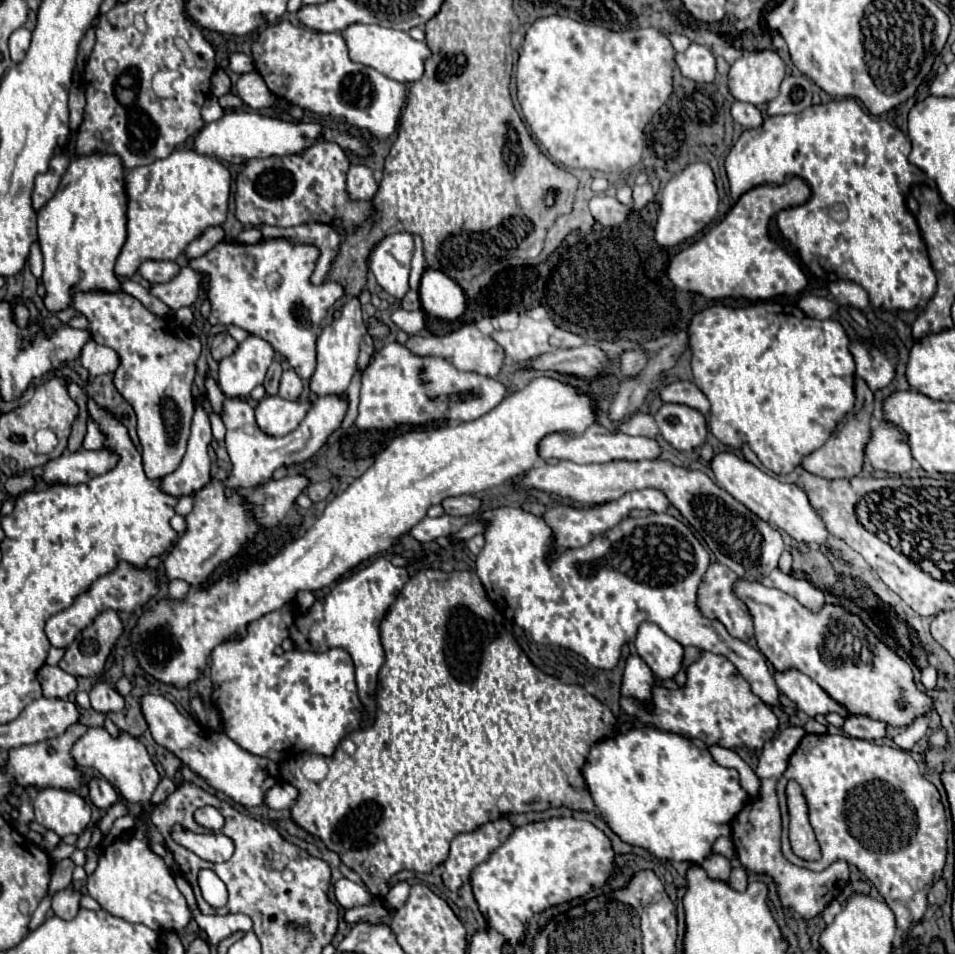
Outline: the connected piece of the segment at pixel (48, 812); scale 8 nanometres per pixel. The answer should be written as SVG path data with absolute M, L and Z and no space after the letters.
M44 788L34 798L32 806L34 806L36 822L48 830L54 830L58 836L70 836L70 834L80 836L86 830L86 826L90 824L90 806L86 804L86 800L82 796L78 796L76 792L70 792L70 790Z

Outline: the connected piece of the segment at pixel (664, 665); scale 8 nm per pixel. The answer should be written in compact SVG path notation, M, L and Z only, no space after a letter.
M642 622L638 626L634 646L658 678L672 678L682 666L684 648L666 636L654 622Z

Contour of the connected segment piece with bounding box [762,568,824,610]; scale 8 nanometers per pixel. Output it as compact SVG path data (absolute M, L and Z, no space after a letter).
M774 568L766 578L762 578L762 584L768 588L778 588L790 596L794 596L800 604L804 604L810 610L818 610L824 604L824 592L816 588L806 578L796 578L792 574L784 574L780 568Z

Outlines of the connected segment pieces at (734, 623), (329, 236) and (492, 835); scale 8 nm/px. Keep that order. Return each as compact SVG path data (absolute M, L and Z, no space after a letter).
M720 562L710 564L702 582L700 582L700 588L698 588L698 608L700 608L702 616L722 622L732 638L748 642L754 636L752 614L750 614L748 606L734 594L734 584L736 582L738 582L738 574L734 574L728 566L722 566Z
M262 224L260 226L260 232L264 238L288 238L296 244L316 244L322 252L320 260L318 260L318 266L314 270L314 276L312 276L312 282L314 284L324 284L326 278L330 276L330 270L332 270L332 262L334 262L334 254L338 254L338 246L342 242L342 236L330 226L330 224L300 224L298 228L296 226L290 226L290 228L278 228L278 226L266 226Z
M498 818L496 822L482 824L474 832L458 834L452 840L450 856L444 862L442 882L448 890L456 892L464 882L470 882L472 870L486 862L490 854L506 842L506 838L512 834L514 824L508 818Z

